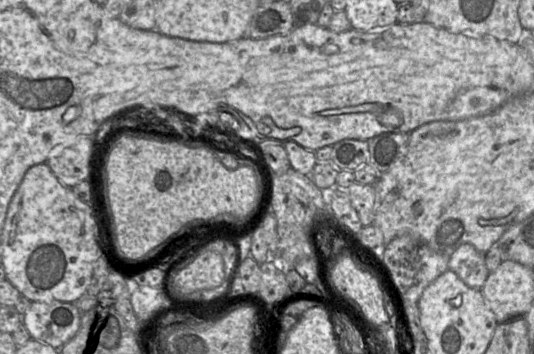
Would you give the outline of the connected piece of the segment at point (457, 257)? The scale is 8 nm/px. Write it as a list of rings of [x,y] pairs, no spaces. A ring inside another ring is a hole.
[[[462,244],[449,256],[449,269],[466,285],[480,290],[490,273],[484,255],[472,244]]]

